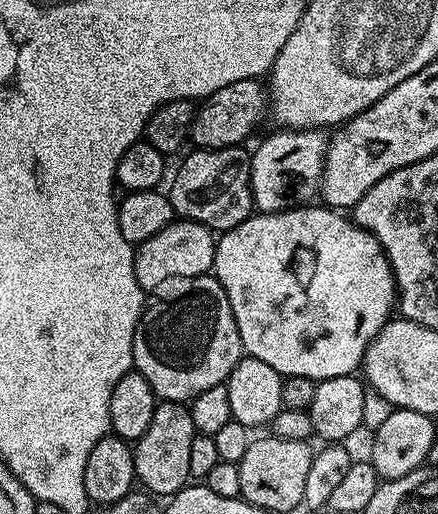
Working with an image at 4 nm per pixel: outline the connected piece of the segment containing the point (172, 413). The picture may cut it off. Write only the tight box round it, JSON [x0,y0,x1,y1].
[133,400,196,498]

